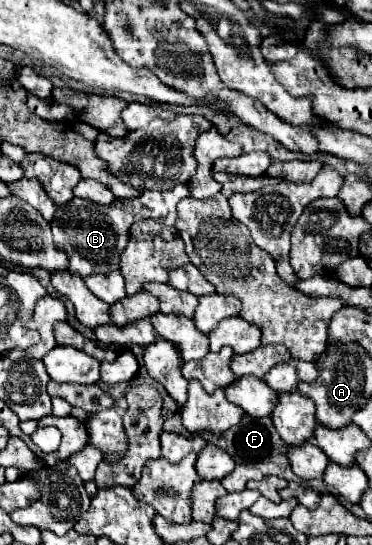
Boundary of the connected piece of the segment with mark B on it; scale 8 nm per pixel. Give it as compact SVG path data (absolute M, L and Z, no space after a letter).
M177 184L173 190L167 192L145 190L145 194L141 194L139 198L113 200L107 206L83 198L73 198L71 202L59 206L51 220L55 246L69 256L69 272L77 272L81 278L97 272L117 270L123 244L127 244L127 228L135 220L145 220L145 218L151 218L165 226L173 226L177 220L175 206L179 200L187 196L189 196L189 186Z

